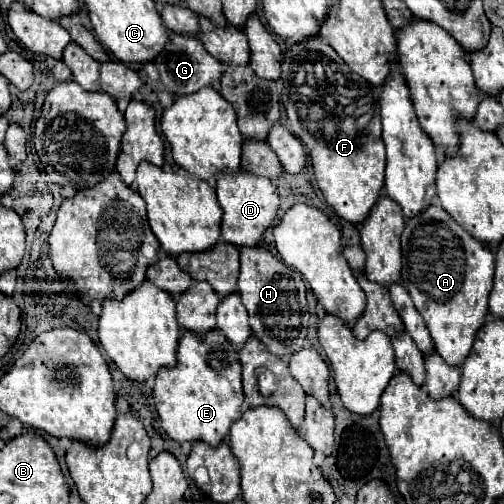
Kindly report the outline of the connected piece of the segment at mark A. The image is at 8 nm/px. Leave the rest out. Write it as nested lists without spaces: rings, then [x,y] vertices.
[[[432,205],[422,215],[412,217],[402,233],[402,285],[408,289],[418,313],[424,317],[424,323],[430,331],[430,337],[434,341],[434,349],[446,363],[454,363],[454,367],[460,367],[470,347],[474,345],[478,329],[486,321],[488,313],[488,295],[490,287],[494,285],[494,253],[470,237],[442,207]]]

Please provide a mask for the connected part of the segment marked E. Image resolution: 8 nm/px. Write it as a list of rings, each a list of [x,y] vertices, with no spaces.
[[[184,331],[180,345],[178,345],[178,365],[172,369],[162,369],[156,375],[156,385],[154,385],[156,411],[160,415],[166,435],[178,443],[204,441],[212,447],[218,447],[224,441],[224,437],[228,435],[230,425],[242,417],[244,393],[242,393],[240,377],[242,377],[242,369],[240,369],[238,353],[226,341],[222,331],[208,331],[202,335]]]

